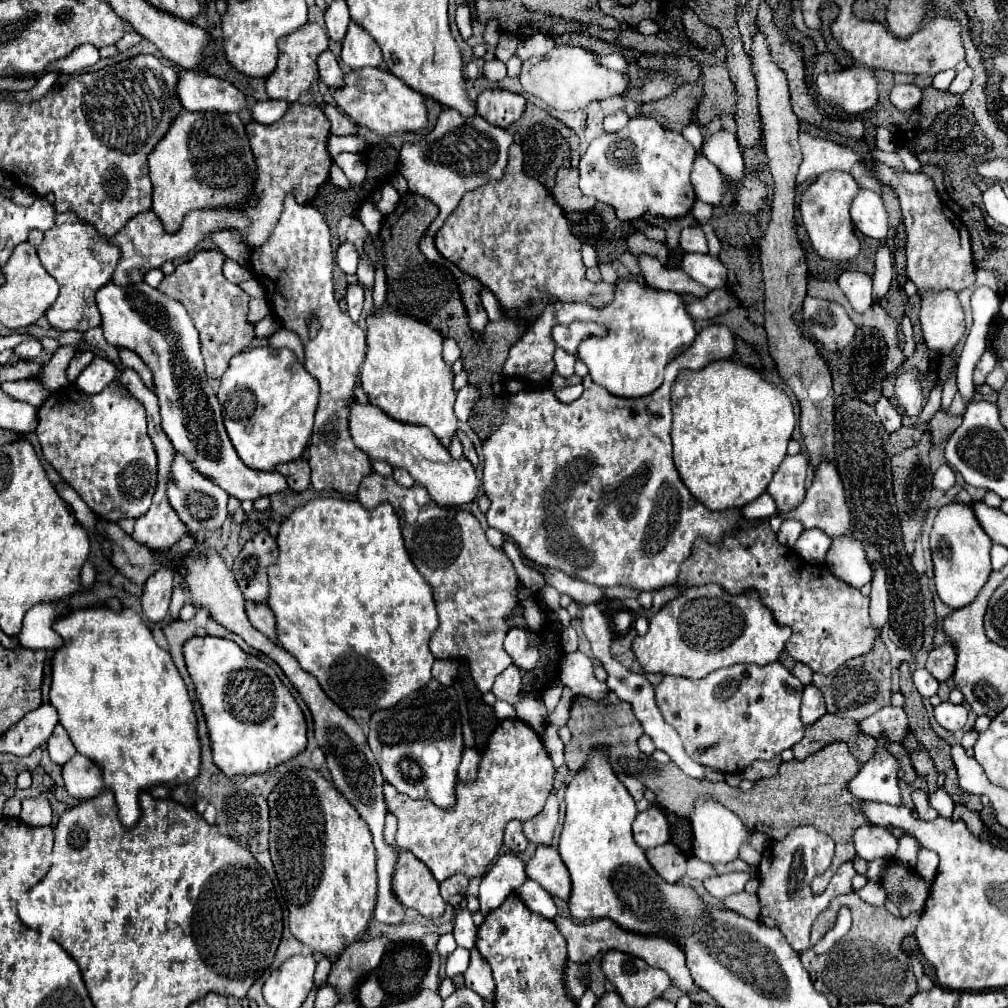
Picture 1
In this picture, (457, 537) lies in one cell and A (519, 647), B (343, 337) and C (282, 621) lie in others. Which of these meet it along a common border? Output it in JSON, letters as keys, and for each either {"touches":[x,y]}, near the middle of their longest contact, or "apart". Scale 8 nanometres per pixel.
{"A":{"touches":[506,651]},"B":{"touches":[362,481]},"C":{"touches":[413,565]}}

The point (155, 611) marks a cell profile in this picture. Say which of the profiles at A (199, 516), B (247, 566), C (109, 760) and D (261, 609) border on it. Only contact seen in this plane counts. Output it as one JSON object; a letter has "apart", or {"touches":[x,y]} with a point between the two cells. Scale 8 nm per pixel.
{"A":"apart","B":"apart","C":{"touches":[145,618]},"D":"apart"}

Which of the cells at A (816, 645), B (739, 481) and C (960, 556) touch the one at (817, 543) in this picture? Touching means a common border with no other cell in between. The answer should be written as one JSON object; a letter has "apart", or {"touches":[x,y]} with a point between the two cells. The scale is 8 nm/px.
{"A":{"touches":[804,559]},"B":"apart","C":"apart"}

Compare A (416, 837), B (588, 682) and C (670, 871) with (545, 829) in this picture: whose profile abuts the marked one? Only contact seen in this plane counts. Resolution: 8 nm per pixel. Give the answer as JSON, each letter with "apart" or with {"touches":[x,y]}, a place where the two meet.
{"A":{"touches":[541,810]},"B":"apart","C":"apart"}

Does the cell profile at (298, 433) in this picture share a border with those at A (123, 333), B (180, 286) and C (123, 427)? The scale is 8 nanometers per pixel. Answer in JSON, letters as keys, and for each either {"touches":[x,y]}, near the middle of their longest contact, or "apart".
{"A":{"touches":[231,440]},"B":{"touches":[229,362]},"C":"apart"}

